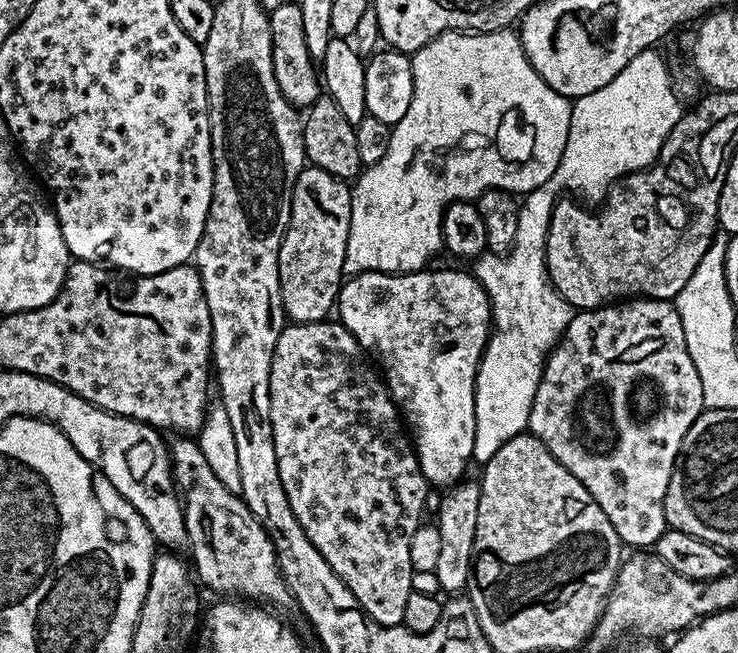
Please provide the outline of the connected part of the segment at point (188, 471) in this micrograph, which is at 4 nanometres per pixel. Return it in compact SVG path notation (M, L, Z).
M176 438L171 441L170 455L172 458L172 477L176 479L177 489L182 493L184 502L184 521L188 531L187 551L192 551L190 564L194 569L194 576L201 585L204 584L212 592L224 592L228 598L243 598L248 602L255 602L260 606L273 606L272 604L293 603L292 591L280 573L278 558L262 522L254 518L254 514L246 506L244 497L226 490L222 482L210 470L206 462L206 454L202 454L199 443L192 438Z

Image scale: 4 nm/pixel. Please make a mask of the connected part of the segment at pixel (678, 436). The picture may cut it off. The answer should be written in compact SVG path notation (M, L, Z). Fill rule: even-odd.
M628 298L602 308L580 310L573 315L570 326L566 326L556 347L545 359L538 390L534 394L527 431L539 438L546 446L546 450L550 450L550 454L554 454L554 458L558 458L558 462L562 462L562 466L566 466L566 470L570 470L570 474L574 474L574 478L578 478L578 482L582 482L582 486L590 490L594 502L602 506L602 514L610 518L610 526L614 526L621 545L628 547L629 544L632 550L648 550L656 545L658 538L668 528L664 503L672 471L676 468L676 455L686 438L686 430L690 430L690 426L700 417L704 409L702 378L698 378L698 370L694 370L690 350L686 350L686 334L682 334L682 318L678 318L675 303L671 300Z

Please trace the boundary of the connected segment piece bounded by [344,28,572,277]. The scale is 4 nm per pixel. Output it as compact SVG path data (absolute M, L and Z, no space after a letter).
M502 28L499 32L443 32L426 46L422 46L411 57L413 68L413 97L406 114L397 124L392 125L390 146L382 162L365 167L351 185L353 206L350 210L350 234L346 242L346 258L344 259L345 277L357 276L360 272L418 272L436 251L441 251L444 235L441 222L448 205L456 200L475 201L486 190L500 188L513 194L535 192L545 184L558 170L558 162L562 162L562 150L566 150L566 138L570 138L570 114L572 100L558 94L530 66L526 54L520 45L519 35L512 28Z

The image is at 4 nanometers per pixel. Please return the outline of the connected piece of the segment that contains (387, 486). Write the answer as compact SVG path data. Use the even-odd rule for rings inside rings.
M332 318L309 324L289 323L282 330L282 334L278 334L278 346L274 346L274 358L270 362L270 422L274 430L274 454L278 454L278 478L282 478L282 490L286 490L290 510L294 510L294 518L298 518L302 530L306 530L306 538L310 538L318 554L322 554L322 558L330 562L330 570L335 576L346 582L350 594L358 598L368 617L379 622L383 628L403 625L406 598L410 598L412 593L412 539L416 536L416 527L420 524L420 515L424 512L430 485L422 474L415 447L402 423L396 404L388 393L387 384L384 383L381 373L370 363L354 334L350 334L344 324Z

